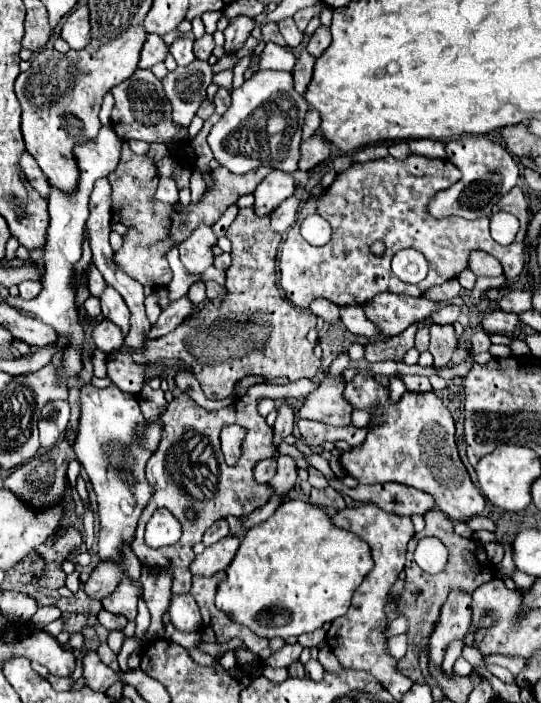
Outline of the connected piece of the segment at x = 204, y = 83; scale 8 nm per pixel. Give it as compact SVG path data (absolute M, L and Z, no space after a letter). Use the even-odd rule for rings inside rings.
M195 60L189 66L175 68L161 82L167 94L167 100L173 106L171 120L183 128L189 126L201 102L205 100L205 90L211 84L213 70L209 62Z

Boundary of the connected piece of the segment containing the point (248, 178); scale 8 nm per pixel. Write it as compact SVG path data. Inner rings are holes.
M123 142L123 150L121 150L121 162L117 166L117 170L109 176L111 188L113 188L113 206L111 212L117 212L121 216L121 224L127 226L127 234L125 234L125 242L121 246L121 250L115 252L115 262L137 282L141 282L143 286L149 284L149 288L159 288L159 286L167 286L173 278L171 268L167 264L167 252L177 246L179 242L183 242L191 230L197 228L197 224L201 222L209 222L215 224L221 214L233 204L237 202L239 196L249 194L257 188L257 184L269 174L271 170L261 166L257 170L251 170L249 174L229 174L225 168L215 168L211 172L213 178L213 186L205 190L205 194L201 196L199 202L191 202L187 208L181 206L181 202L177 204L163 204L163 202L153 202L153 194L157 190L159 184L159 170L153 158L149 156L137 156L127 142Z

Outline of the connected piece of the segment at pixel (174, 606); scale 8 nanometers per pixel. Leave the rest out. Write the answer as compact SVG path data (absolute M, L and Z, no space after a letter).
M171 594L171 622L181 632L195 632L201 626L201 614L191 594Z

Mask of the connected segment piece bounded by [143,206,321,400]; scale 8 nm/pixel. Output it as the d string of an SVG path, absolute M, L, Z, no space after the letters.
M253 206L241 208L227 230L227 238L233 242L233 264L227 270L227 298L221 306L203 304L205 308L193 312L171 334L145 342L145 362L173 360L183 364L193 372L211 400L231 396L233 386L249 374L265 376L267 380L285 376L293 382L313 378L321 362L313 354L307 332L317 324L317 318L309 310L293 306L277 286L275 258L281 234L271 228L269 214L257 216Z

